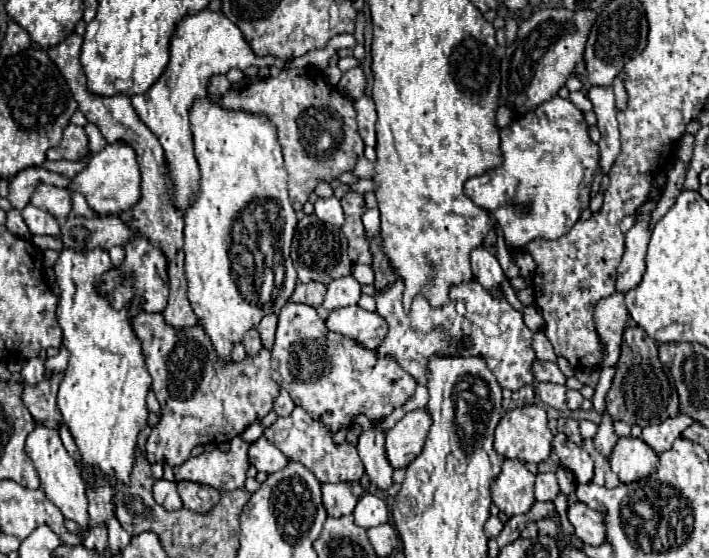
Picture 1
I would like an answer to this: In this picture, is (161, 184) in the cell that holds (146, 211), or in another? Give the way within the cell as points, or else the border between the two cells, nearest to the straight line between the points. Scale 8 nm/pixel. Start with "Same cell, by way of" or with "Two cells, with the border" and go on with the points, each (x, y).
Same cell, by way of (154, 201)

